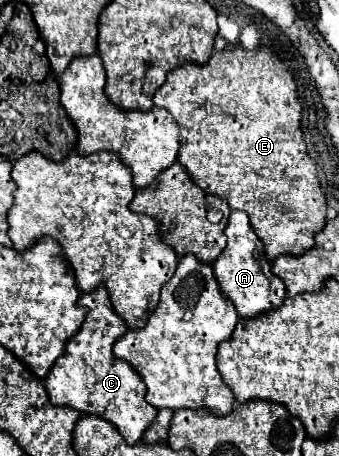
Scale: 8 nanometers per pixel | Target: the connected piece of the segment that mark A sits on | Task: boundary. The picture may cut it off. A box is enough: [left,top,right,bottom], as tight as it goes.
[214,211,286,319]

